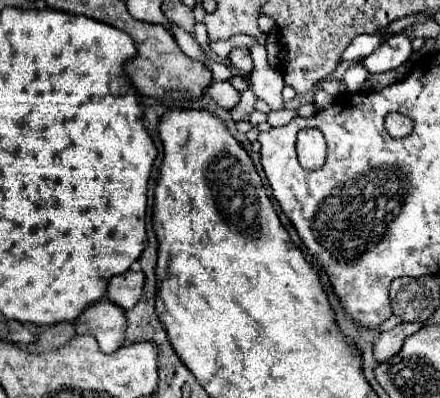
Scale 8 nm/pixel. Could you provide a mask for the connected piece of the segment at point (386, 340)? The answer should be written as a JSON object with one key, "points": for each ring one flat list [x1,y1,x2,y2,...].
{"points":[[400,323,398,327,394,327,390,331,382,331,374,343,374,359,378,363,382,363,382,361,388,361,390,357,394,357,402,349,404,339,414,335,420,327,422,327,420,323]]}

